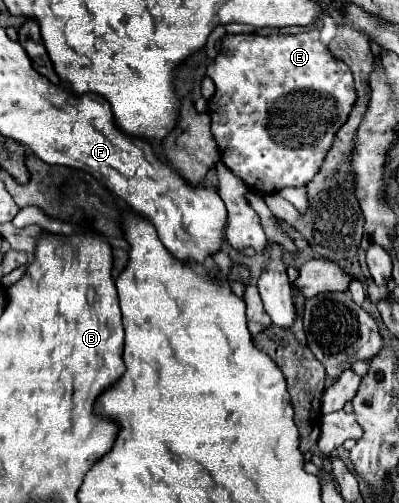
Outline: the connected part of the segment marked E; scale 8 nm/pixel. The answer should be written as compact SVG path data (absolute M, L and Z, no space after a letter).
M316 30L288 36L226 36L222 52L208 66L208 76L216 84L216 94L208 102L208 114L222 162L260 194L272 194L286 186L304 186L320 168L336 130L346 122L356 100L352 72L344 62L332 58Z

